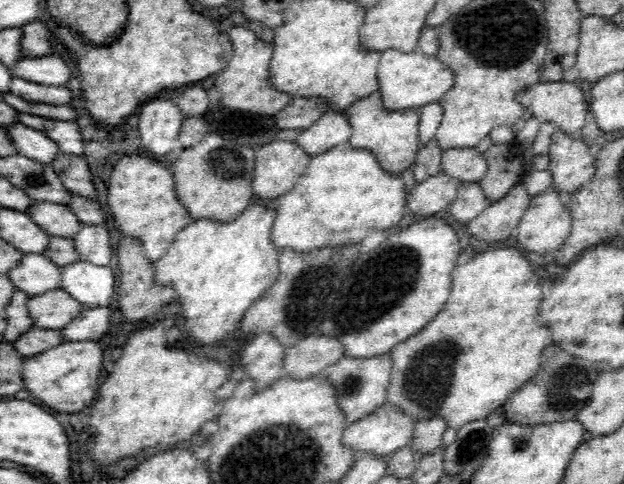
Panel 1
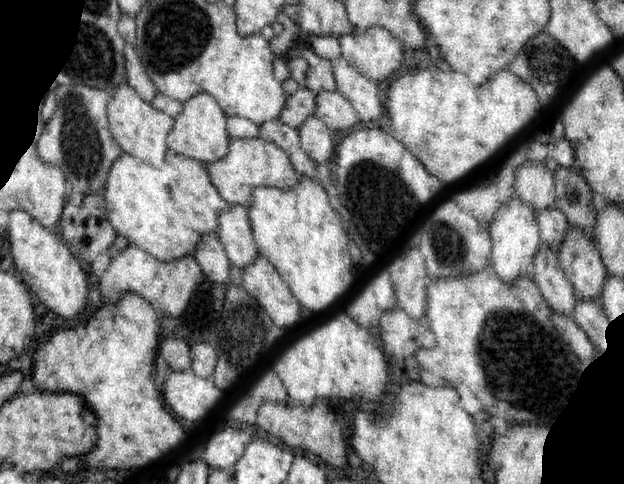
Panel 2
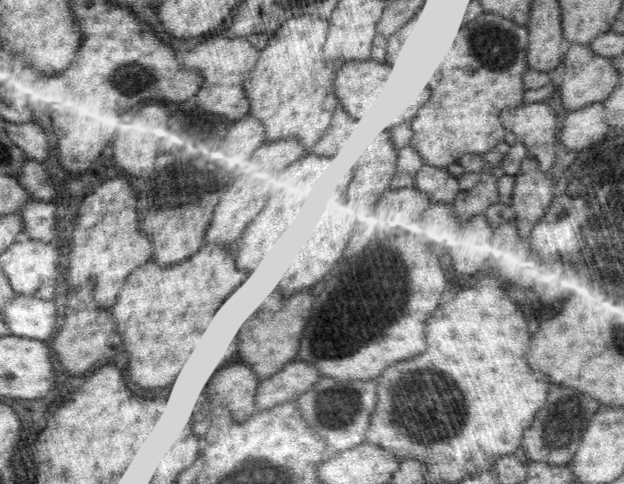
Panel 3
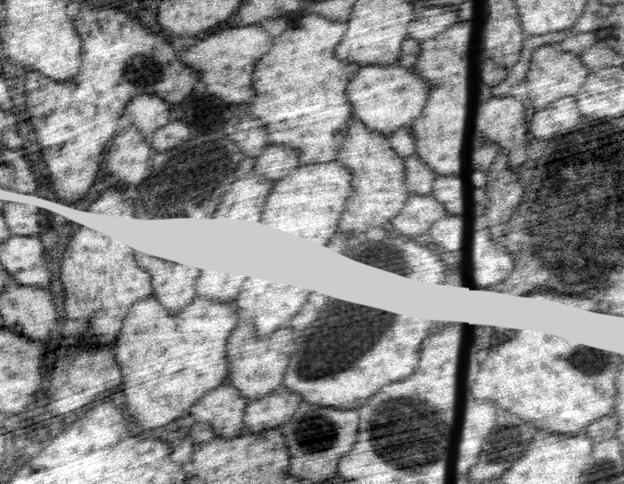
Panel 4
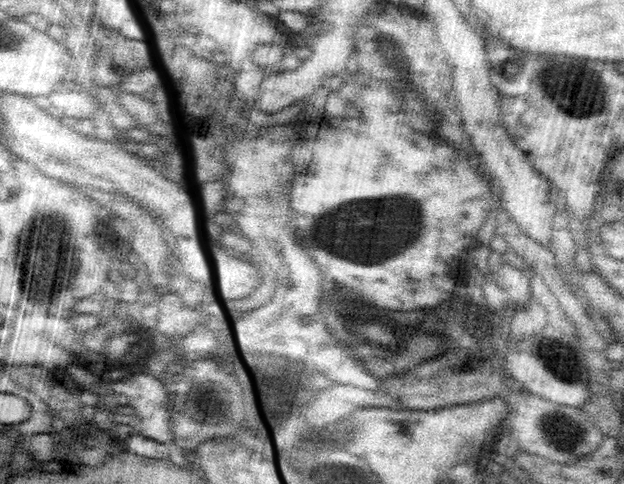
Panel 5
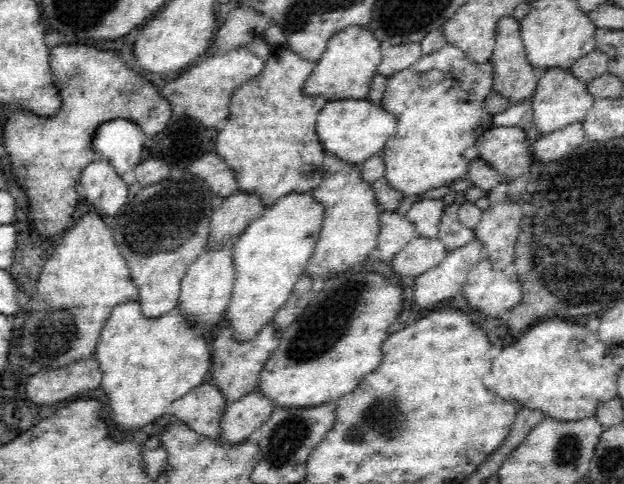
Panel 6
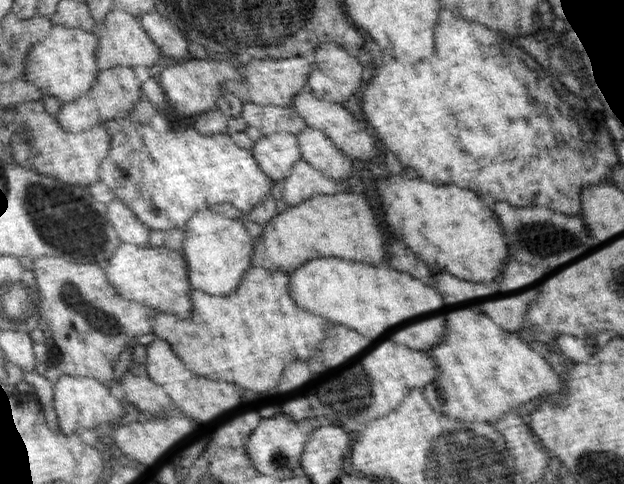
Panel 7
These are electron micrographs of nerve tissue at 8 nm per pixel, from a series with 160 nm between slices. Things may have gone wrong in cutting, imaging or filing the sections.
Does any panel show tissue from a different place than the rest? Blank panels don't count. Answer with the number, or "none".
5

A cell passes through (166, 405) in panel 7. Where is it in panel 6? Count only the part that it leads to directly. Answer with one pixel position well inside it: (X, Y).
(244, 25)

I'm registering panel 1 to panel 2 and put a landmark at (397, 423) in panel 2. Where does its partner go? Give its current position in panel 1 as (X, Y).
(155, 385)

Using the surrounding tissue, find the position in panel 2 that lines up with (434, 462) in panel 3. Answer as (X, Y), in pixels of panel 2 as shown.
(538, 188)

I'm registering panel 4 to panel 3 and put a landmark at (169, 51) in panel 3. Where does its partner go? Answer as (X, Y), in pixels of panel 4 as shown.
(183, 36)

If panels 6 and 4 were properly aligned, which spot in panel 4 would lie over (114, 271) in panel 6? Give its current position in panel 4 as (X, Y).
(119, 282)

